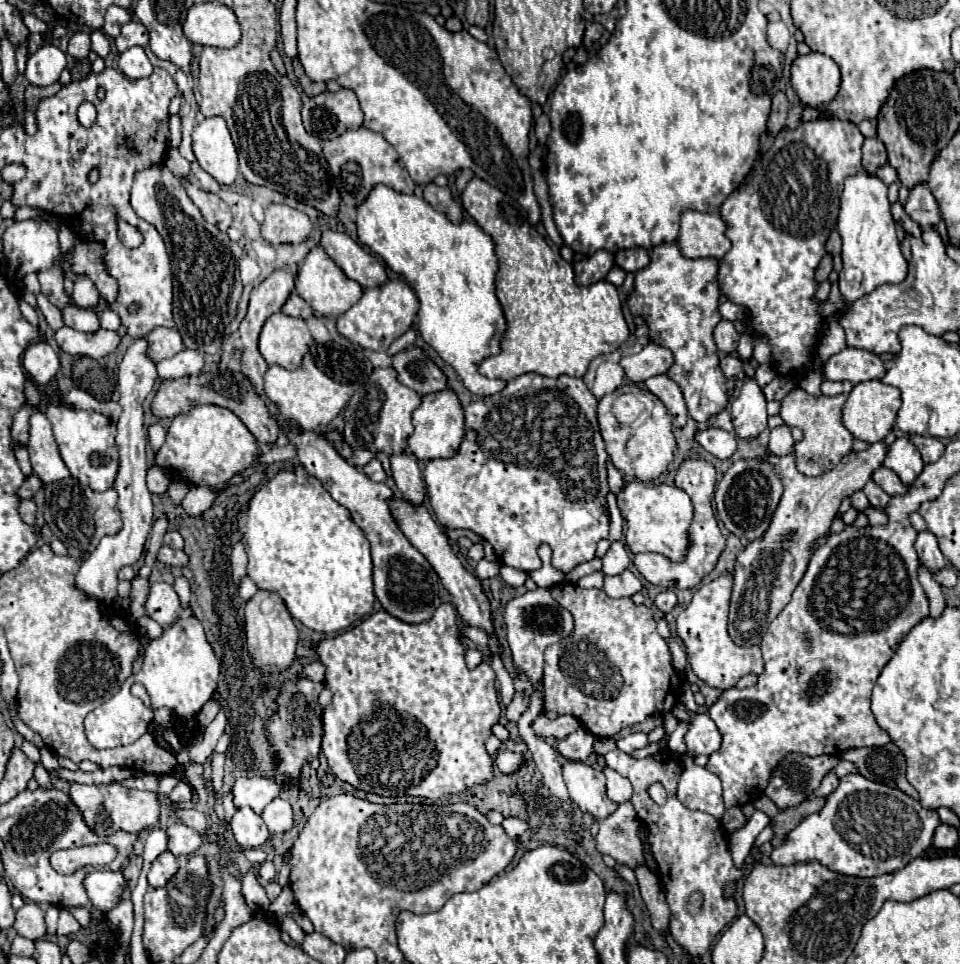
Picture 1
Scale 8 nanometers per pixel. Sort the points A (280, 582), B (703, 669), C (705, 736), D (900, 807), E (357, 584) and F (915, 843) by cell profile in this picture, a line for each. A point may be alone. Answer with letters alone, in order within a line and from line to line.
A E
B
C
D F

